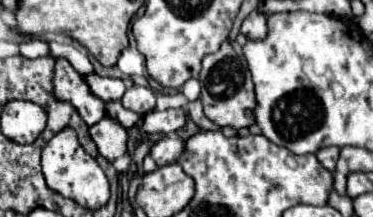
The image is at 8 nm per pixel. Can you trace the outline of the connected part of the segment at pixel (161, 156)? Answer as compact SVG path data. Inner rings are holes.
M172 134L172 136L160 138L152 146L150 156L154 158L154 162L158 166L168 166L168 164L176 164L178 158L182 156L182 152L184 152L184 140L180 136L176 136L176 134Z

